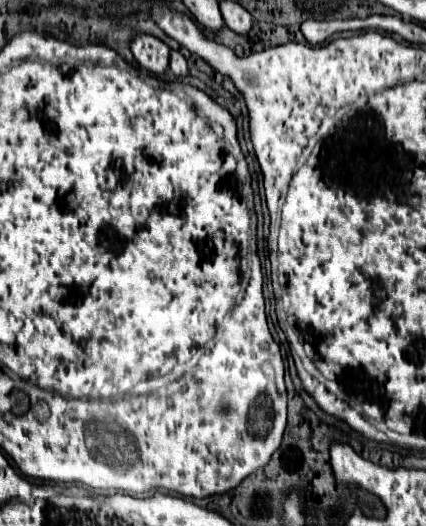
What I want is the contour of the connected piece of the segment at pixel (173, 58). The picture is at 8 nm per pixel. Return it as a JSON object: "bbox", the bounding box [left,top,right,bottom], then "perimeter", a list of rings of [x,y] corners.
{"bbox":[169,50,187,76],"perimeter":[[[171,50],[171,56],[169,56],[169,70],[175,74],[175,76],[183,76],[183,74],[187,74],[187,60],[185,60],[185,56],[181,54],[181,52],[177,52],[177,50]]]}

